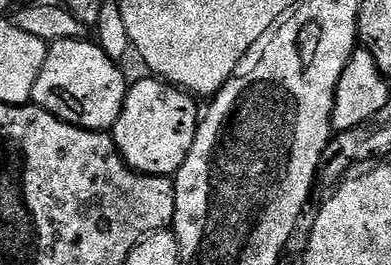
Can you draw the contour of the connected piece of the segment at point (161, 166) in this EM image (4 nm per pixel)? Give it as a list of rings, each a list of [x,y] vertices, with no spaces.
[[[156,77],[148,78],[139,80],[134,87],[132,84],[126,90],[123,109],[119,113],[116,125],[111,129],[111,138],[114,145],[117,146],[117,154],[125,160],[126,167],[142,175],[173,177],[183,165],[183,161],[195,141],[199,111],[197,115],[197,107],[193,104],[196,103],[194,96],[172,85],[166,85]]]

